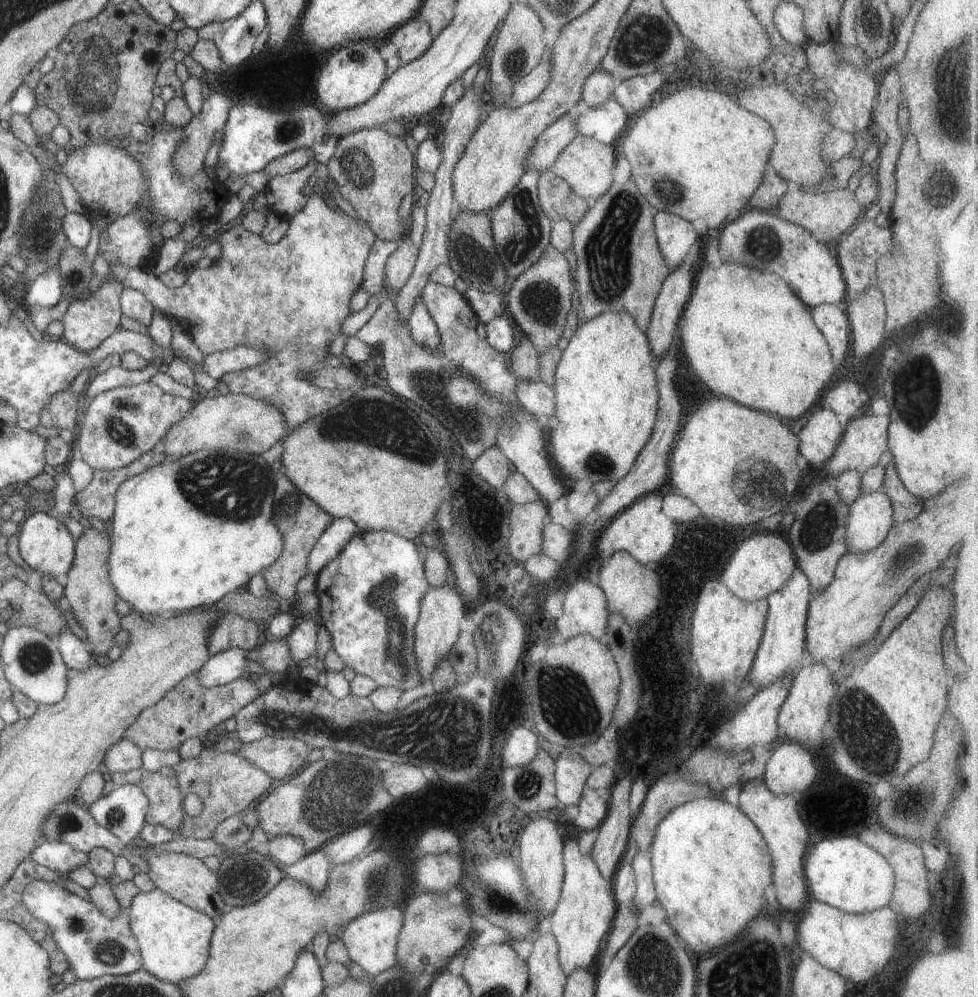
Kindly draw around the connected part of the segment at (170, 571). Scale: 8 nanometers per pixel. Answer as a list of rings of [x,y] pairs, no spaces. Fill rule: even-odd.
[[[202,450],[190,453],[175,461],[166,459],[152,468],[147,466],[146,470],[138,475],[138,478],[130,477],[130,480],[136,482],[136,488],[134,488],[136,492],[140,492],[140,488],[142,488],[142,494],[148,492],[146,494],[148,502],[122,504],[120,491],[118,500],[115,501],[115,511],[109,524],[109,535],[112,540],[109,554],[109,579],[118,591],[120,600],[124,599],[130,602],[132,608],[140,614],[167,618],[198,607],[215,605],[226,595],[238,591],[242,586],[246,586],[254,575],[262,574],[272,563],[279,559],[285,545],[283,534],[279,531],[273,517],[274,496],[272,496],[272,492],[274,492],[276,476],[276,473],[272,471],[270,465],[266,463],[261,455],[251,455],[240,451]]]

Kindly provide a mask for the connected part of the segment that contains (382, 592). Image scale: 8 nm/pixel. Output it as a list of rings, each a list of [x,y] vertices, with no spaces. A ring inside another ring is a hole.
[[[358,530],[344,549],[317,574],[318,611],[332,638],[332,648],[357,675],[373,678],[380,687],[399,688],[404,692],[423,682],[413,646],[421,600],[431,587],[426,580],[424,563],[417,542],[393,532]]]

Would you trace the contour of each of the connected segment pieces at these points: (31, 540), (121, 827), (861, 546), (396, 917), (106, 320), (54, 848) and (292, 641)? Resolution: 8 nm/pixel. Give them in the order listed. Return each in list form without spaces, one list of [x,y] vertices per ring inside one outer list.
[[[42,511],[28,513],[23,522],[18,525],[18,537],[20,556],[33,569],[42,574],[41,582],[43,591],[54,601],[63,601],[66,576],[73,568],[74,538],[66,525],[56,522],[52,514],[44,514]]]
[[[138,785],[115,787],[108,796],[88,806],[98,823],[114,833],[123,843],[132,843],[144,830],[149,797]]]
[[[884,490],[861,493],[850,505],[847,518],[848,553],[874,550],[893,527],[893,504]]]
[[[380,907],[351,920],[340,937],[349,957],[372,977],[397,966],[397,942],[403,925],[403,913],[398,907]]]
[[[110,277],[108,282],[103,284],[94,294],[90,294],[88,298],[72,301],[61,320],[64,326],[62,339],[85,353],[98,348],[103,340],[117,331],[116,328],[120,325],[122,310],[119,296],[123,288],[120,280]]]
[[[44,841],[33,850],[28,860],[66,875],[75,868],[87,866],[89,854],[74,850],[73,846],[62,841]]]
[[[302,618],[287,636],[292,659],[299,664],[318,654],[317,634],[319,627],[313,618]]]

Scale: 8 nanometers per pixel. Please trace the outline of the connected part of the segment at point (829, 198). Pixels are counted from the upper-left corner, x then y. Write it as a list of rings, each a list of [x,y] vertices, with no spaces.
[[[788,183],[789,189],[780,199],[776,213],[784,220],[805,228],[822,245],[830,240],[838,240],[854,230],[860,218],[864,217],[865,208],[856,200],[854,192],[847,189],[813,193],[804,191],[800,186]]]

